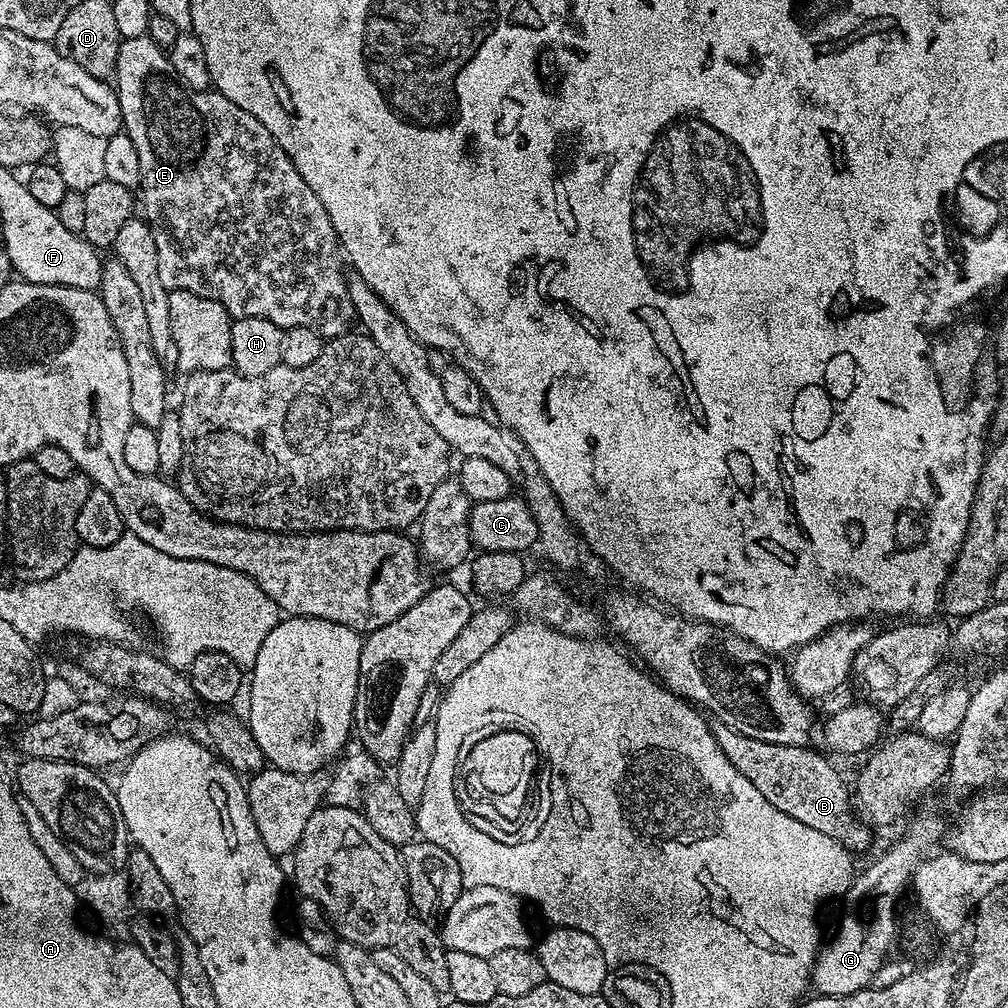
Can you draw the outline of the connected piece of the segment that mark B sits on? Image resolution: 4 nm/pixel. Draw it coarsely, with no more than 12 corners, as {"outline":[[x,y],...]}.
{"outline":[[719,722],[722,754],[766,802],[853,854],[873,829],[812,746]]}

